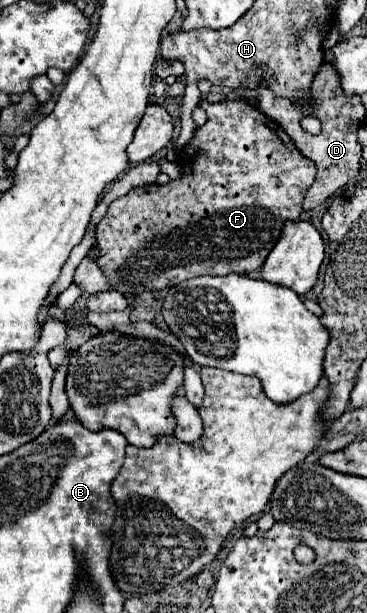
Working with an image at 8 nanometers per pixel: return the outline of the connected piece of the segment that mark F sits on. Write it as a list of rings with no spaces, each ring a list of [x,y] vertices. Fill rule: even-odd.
[[[203,101],[203,105],[209,119],[195,131],[195,137],[183,149],[183,157],[177,161],[183,171],[181,179],[167,185],[131,189],[111,203],[97,227],[97,247],[101,249],[97,265],[111,287],[127,297],[167,289],[199,275],[219,277],[259,271],[275,247],[285,221],[297,221],[303,211],[301,203],[315,179],[317,167],[297,151],[289,135],[245,101]]]

